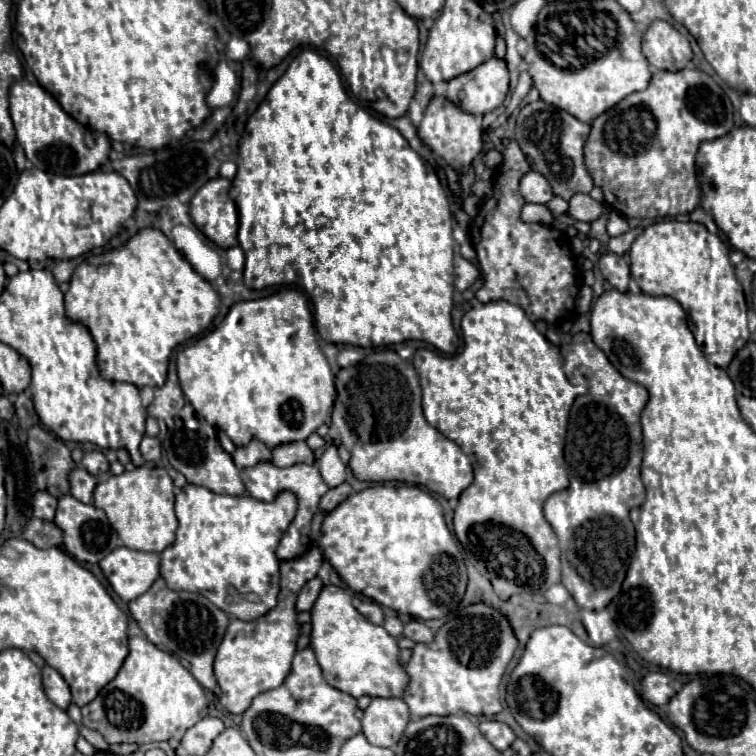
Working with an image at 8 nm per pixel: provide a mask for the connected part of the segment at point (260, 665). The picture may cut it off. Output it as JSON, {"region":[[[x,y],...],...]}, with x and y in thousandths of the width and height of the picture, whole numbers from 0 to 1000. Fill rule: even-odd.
{"region":[[[421,724],[407,726],[402,734],[392,739],[373,742],[368,800],[339,821],[328,821],[328,824],[317,819],[304,821],[299,840],[283,869],[283,893],[294,914],[288,927],[294,935],[299,935],[302,943],[315,943],[315,946],[323,943],[339,919],[365,911],[370,909],[370,903],[376,903],[397,840],[397,829],[392,824],[392,803],[389,803],[392,787],[407,766],[418,763],[423,747],[426,747],[426,731]]]}

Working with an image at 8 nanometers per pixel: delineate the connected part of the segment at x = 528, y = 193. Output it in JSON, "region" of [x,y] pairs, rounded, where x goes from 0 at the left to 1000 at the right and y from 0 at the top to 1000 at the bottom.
{"region":[[[698,226],[688,237],[688,255],[696,269],[717,269],[717,271],[733,261],[728,242],[712,226]]]}

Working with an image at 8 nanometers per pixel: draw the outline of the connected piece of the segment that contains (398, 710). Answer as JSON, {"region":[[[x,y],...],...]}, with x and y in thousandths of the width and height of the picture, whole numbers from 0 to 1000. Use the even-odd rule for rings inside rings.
{"region":[[[495,922],[481,938],[479,970],[500,988],[521,988],[542,954],[540,933],[529,922]]]}

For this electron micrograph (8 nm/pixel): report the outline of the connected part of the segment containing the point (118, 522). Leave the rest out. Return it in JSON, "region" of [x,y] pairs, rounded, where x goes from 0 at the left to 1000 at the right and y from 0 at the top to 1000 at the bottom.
{"region":[[[188,615],[161,628],[146,628],[124,647],[124,668],[132,671],[167,724],[214,731],[230,718],[235,687],[230,681],[230,639],[217,618]]]}

